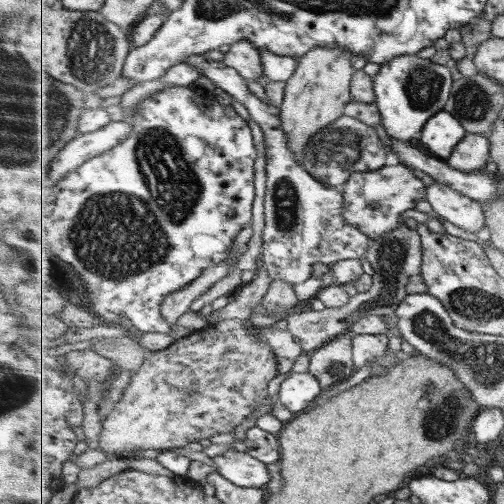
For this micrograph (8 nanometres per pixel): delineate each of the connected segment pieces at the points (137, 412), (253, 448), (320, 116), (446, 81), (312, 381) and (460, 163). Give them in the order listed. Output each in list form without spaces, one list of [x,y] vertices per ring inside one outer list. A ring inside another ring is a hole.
[[[230,318],[229,320],[218,321],[201,331],[190,332],[187,336],[174,341],[166,349],[162,349],[157,352],[153,352],[150,356],[147,356],[142,366],[135,371],[130,378],[130,382],[124,389],[123,397],[119,402],[115,404],[112,412],[103,419],[104,429],[100,434],[100,440],[98,441],[99,449],[112,458],[121,458],[121,454],[132,452],[137,456],[140,452],[145,450],[157,450],[161,452],[167,452],[170,449],[181,449],[191,442],[199,442],[199,440],[205,440],[205,438],[211,438],[215,434],[225,434],[225,432],[233,432],[237,426],[243,424],[243,420],[247,420],[255,409],[262,403],[267,396],[267,386],[269,382],[277,376],[277,355],[272,351],[271,346],[268,343],[267,338],[262,339],[258,335],[258,327],[253,325],[253,322],[249,318],[238,319]]]
[[[254,426],[244,436],[244,442],[248,446],[247,452],[266,464],[279,462],[281,443],[278,437],[276,434]]]
[[[320,48],[312,49],[305,57],[298,59],[298,67],[293,76],[286,81],[280,118],[283,130],[289,140],[290,149],[299,161],[305,159],[305,152],[310,140],[322,130],[334,124],[345,115],[347,104],[352,97],[351,81],[356,71],[351,66],[355,54],[341,49]]]
[[[402,55],[395,57],[389,62],[381,64],[379,72],[374,77],[374,89],[376,92],[375,104],[379,107],[379,111],[383,116],[383,127],[387,134],[397,140],[405,140],[411,142],[415,140],[415,136],[422,132],[427,122],[444,111],[450,99],[450,92],[453,86],[453,70],[441,64],[435,64],[428,58],[419,58],[417,55]]]
[[[309,371],[290,374],[280,386],[279,402],[291,413],[298,414],[318,403],[325,391],[318,378]]]
[[[467,133],[446,161],[453,168],[475,172],[482,170],[490,160],[489,137],[479,133]]]

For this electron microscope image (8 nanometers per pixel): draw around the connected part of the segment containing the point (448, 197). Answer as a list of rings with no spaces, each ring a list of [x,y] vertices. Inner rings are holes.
[[[437,181],[426,187],[426,200],[443,219],[475,234],[482,235],[486,231],[486,216],[481,202]]]

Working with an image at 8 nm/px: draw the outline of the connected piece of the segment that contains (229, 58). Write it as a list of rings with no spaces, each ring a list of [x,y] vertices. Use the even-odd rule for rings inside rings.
[[[243,40],[230,46],[222,62],[236,68],[239,74],[249,81],[260,80],[262,76],[262,54],[251,41]]]

